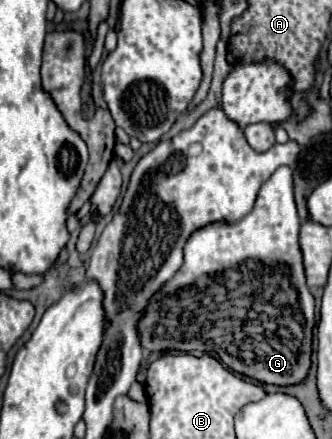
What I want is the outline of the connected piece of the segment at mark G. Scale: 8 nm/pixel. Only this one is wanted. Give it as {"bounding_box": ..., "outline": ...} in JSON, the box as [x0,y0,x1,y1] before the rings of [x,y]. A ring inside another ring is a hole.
{"bounding_box":[140,166,314,386],"outline":[[[280,166],[280,170],[276,170],[260,188],[258,200],[248,216],[236,224],[212,224],[192,234],[188,246],[184,246],[184,266],[180,268],[180,274],[176,274],[176,278],[172,278],[168,286],[164,286],[164,290],[152,298],[146,316],[140,320],[142,346],[150,352],[214,352],[224,366],[266,384],[286,386],[304,380],[312,352],[314,298],[304,282],[303,259],[298,246],[300,226],[292,194],[292,170],[288,166]],[[250,320],[256,320],[256,326],[250,326]]]}

